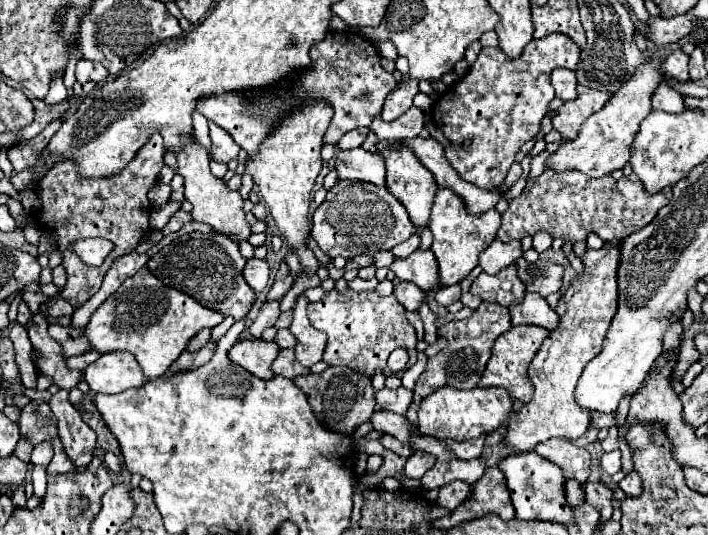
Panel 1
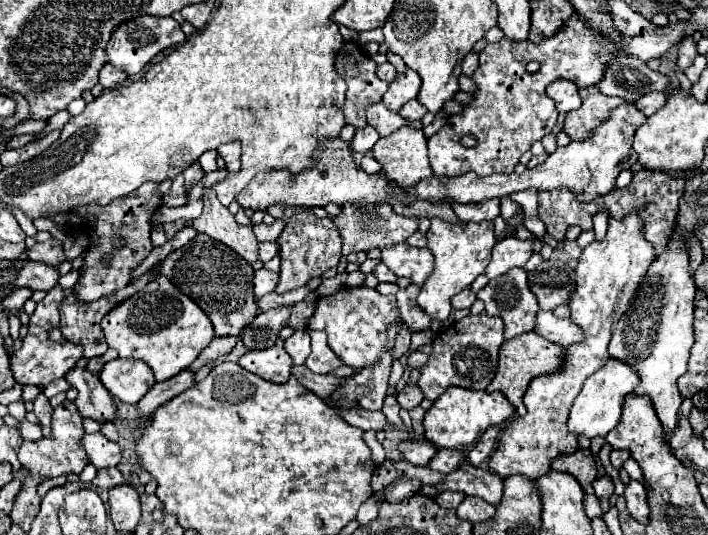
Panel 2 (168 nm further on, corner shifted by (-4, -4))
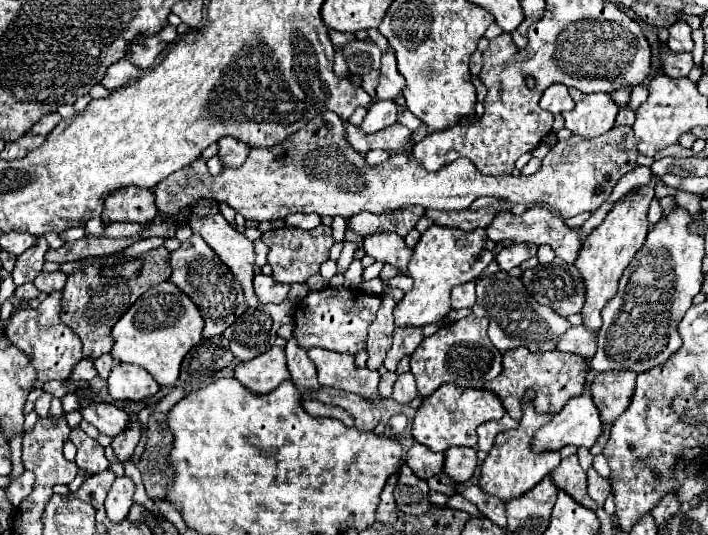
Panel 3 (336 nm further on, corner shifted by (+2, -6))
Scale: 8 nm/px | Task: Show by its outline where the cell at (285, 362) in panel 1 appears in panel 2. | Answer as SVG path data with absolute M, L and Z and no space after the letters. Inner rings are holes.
M294 366L292 368L292 376L296 376L296 380L302 386L306 386L310 392L320 396L322 400L328 398L336 390L338 382L342 382L338 376L330 376L330 374L328 376L320 376L320 374L314 374L314 372L306 370L306 366Z

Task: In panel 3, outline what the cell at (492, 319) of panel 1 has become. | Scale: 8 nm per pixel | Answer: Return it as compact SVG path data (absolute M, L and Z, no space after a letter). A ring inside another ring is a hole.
M470 314L450 326L440 328L436 334L422 340L420 348L412 354L410 366L416 376L418 392L422 398L428 398L442 384L456 384L460 388L484 388L486 382L494 380L502 372L502 356L498 348L490 344L486 334L488 320Z

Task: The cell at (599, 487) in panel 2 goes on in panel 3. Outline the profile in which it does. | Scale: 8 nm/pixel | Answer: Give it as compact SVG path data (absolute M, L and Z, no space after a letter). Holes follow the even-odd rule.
M590 468L588 470L588 494L590 494L590 498L598 506L604 506L608 492L610 492L610 482L606 478L602 478L594 468Z

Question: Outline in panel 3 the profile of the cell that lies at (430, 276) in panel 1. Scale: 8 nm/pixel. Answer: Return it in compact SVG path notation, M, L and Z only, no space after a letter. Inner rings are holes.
M384 232L376 236L366 236L364 252L382 264L398 268L402 274L408 274L408 262L412 260L412 250L404 244L402 236Z

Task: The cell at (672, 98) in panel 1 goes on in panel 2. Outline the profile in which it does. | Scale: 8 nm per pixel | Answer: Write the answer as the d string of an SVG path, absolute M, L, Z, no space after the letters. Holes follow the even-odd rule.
M654 90L654 92L638 98L638 100L634 102L634 106L638 106L638 110L640 110L642 114L652 116L656 110L660 110L660 108L664 106L664 102L666 102L664 92L656 92L656 90Z

